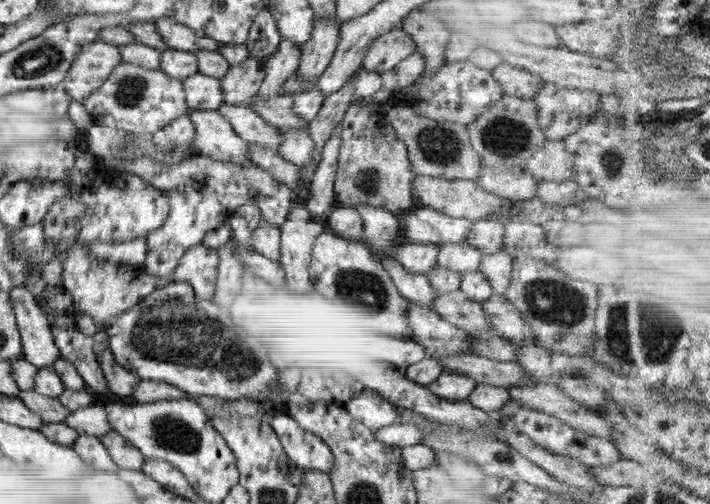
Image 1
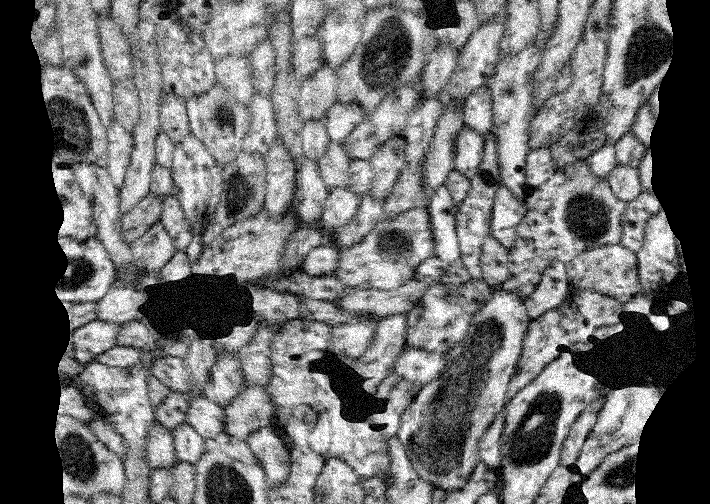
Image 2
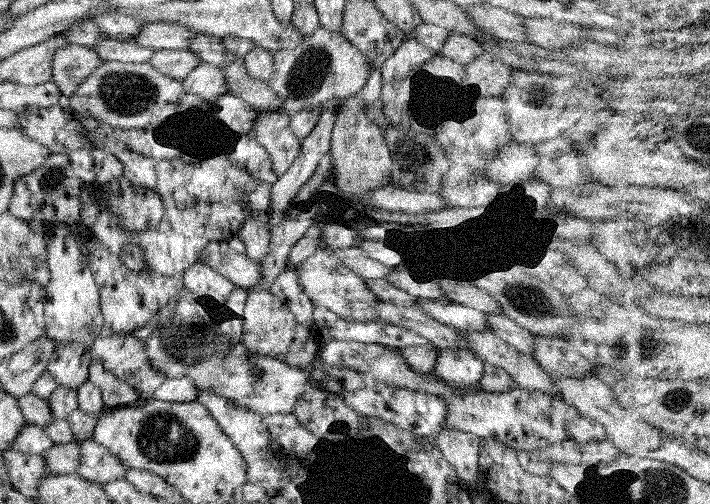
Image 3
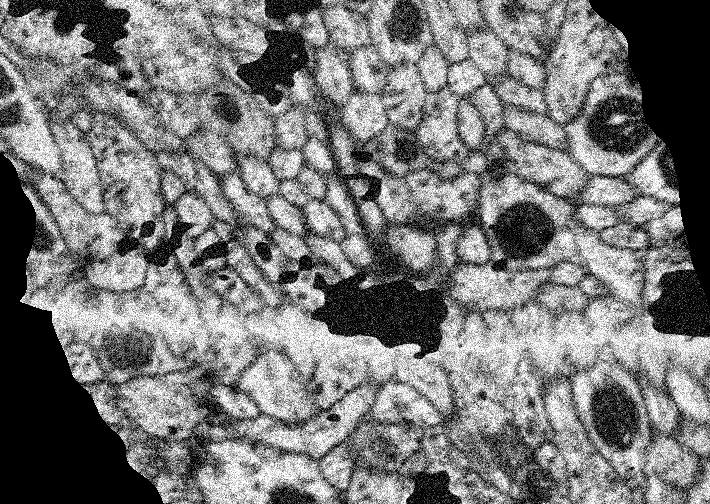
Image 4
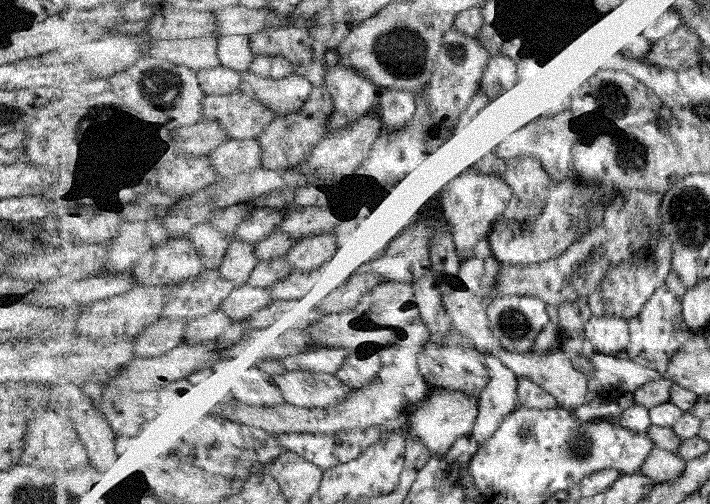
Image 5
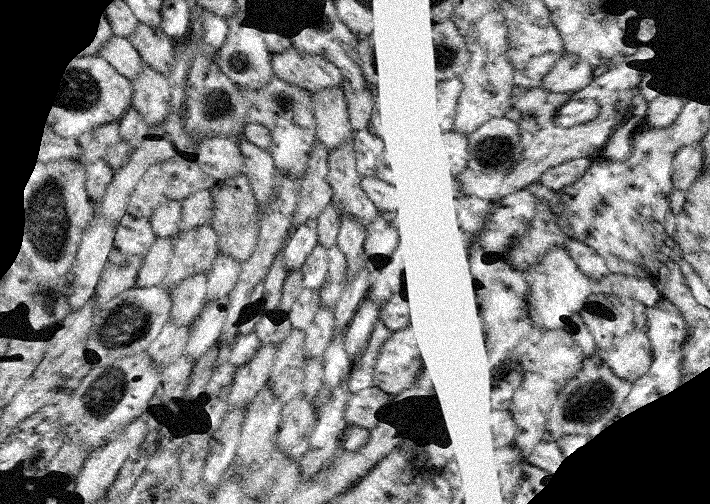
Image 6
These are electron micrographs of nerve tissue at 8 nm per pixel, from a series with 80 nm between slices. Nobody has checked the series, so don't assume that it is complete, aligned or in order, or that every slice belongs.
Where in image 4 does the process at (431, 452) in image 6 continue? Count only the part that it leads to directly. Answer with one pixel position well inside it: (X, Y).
(125, 271)

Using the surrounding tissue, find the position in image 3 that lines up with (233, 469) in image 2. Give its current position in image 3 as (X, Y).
(154, 101)

